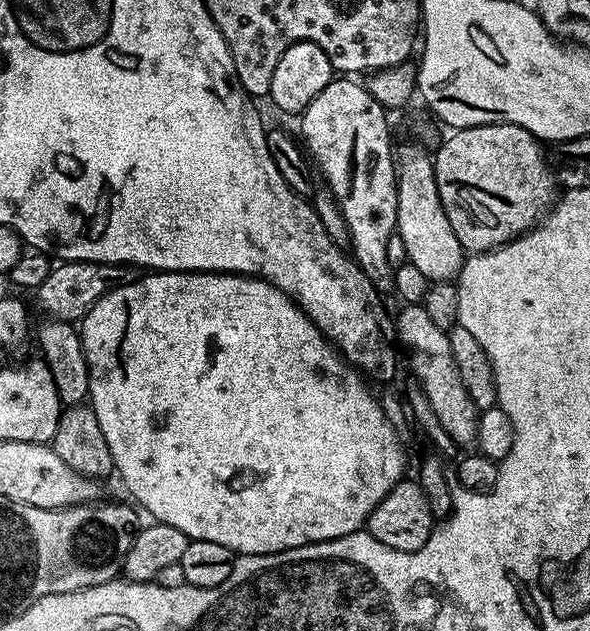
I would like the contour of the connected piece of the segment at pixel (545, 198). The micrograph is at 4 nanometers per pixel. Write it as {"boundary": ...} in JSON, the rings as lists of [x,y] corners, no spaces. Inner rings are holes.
{"boundary":[[[489,123],[455,130],[443,141],[442,148],[433,152],[442,208],[452,233],[467,252],[493,251],[525,235],[547,214],[555,198],[556,180],[542,147],[520,125]]]}

